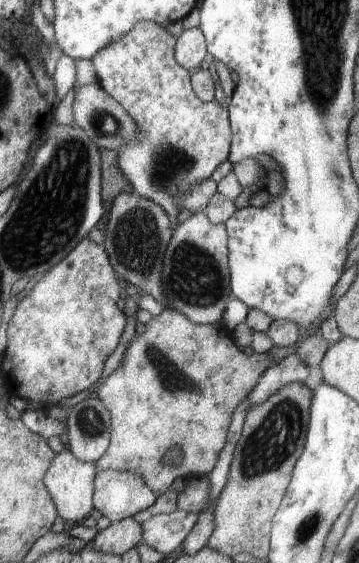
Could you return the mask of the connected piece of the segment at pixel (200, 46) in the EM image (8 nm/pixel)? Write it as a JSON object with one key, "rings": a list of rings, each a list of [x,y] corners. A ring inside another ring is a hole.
{"rings":[[[199,27],[182,30],[175,45],[176,61],[190,71],[200,66],[205,59],[209,59],[206,40]]]}

